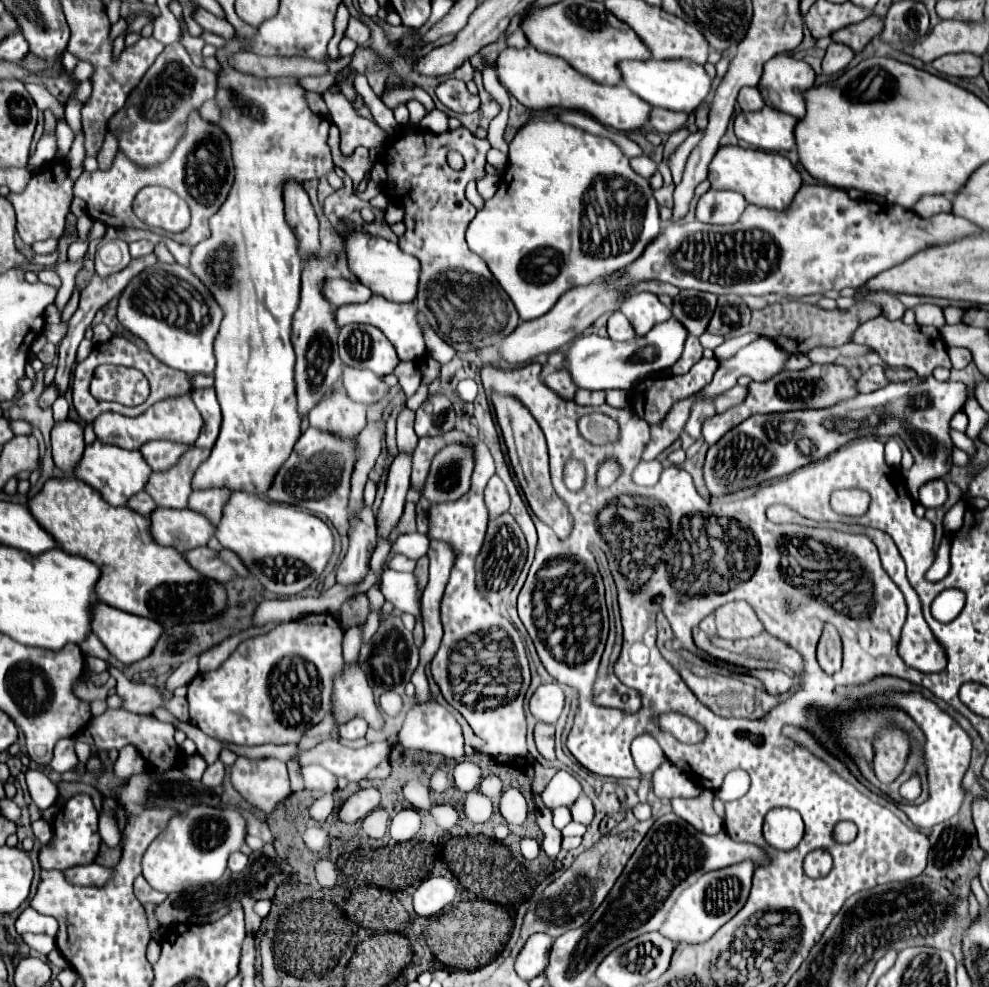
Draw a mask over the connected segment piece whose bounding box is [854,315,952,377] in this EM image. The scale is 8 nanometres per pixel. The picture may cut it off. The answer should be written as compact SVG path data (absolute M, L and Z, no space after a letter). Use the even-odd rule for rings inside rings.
M876 317L864 325L858 327L854 335L854 343L868 345L872 347L888 367L910 367L914 369L920 377L932 375L934 367L952 367L950 357L948 357L948 347L936 327L920 327L920 325L904 325L900 319L890 321L886 317Z

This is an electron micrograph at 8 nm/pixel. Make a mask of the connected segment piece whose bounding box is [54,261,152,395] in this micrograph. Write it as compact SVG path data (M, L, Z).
M146 261L146 263L130 263L130 267L118 271L118 273L114 273L114 275L110 275L110 277L98 277L98 275L94 275L94 277L90 279L90 283L84 287L84 291L82 291L82 295L80 295L80 307L78 307L78 311L72 315L72 319L70 319L70 323L68 323L68 333L66 333L66 337L62 339L60 347L58 347L58 371L56 371L54 383L58 385L60 395L64 395L64 391L68 389L70 371L72 371L72 365L74 365L74 359L76 359L76 349L78 349L80 341L84 339L84 331L86 331L86 327L92 323L96 311L102 309L112 297L120 295L120 291L128 285L128 281L130 281L132 277L136 277L140 271L144 271L148 265L152 265L152 263L150 263L150 261Z

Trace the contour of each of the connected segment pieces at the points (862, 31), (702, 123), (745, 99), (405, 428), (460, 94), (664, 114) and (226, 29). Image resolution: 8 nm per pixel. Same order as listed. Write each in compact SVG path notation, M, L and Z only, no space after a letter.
M870 13L864 21L854 23L854 25L850 25L850 27L838 29L838 31L832 35L832 39L834 39L836 43L844 43L844 45L852 47L852 51L860 53L874 37L878 37L878 35L882 33L882 29L884 29L884 19L880 19L878 15Z
M702 102L696 109L695 124L698 130L704 130L708 123L708 113L710 110L710 102Z
M742 87L738 95L738 105L742 107L742 111L758 111L764 105L764 101L756 87Z
M404 409L398 415L398 425L396 427L398 427L398 449L412 453L416 449L416 443L418 443L418 437L414 433L414 411Z
M446 79L436 87L436 97L454 113L472 113L480 107L480 97L466 89L460 79Z
M652 109L648 123L654 131L662 131L662 133L672 133L678 131L680 127L684 127L686 123L686 113L678 113L678 111L668 111L668 109Z
M200 7L200 11L196 11L196 13L192 15L192 19L194 19L204 31L216 33L216 35L220 35L220 37L224 37L224 39L230 39L230 37L234 35L234 29L232 29L232 25L230 25L226 19L216 17L216 15L212 15L210 11L206 11L206 9L202 9L202 7Z

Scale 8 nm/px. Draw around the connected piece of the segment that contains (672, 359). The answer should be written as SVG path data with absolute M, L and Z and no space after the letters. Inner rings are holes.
M674 317L666 323L658 323L648 335L634 337L624 343L616 343L598 335L578 337L566 353L566 369L580 389L630 389L636 381L672 367L684 351L686 337L686 327Z

